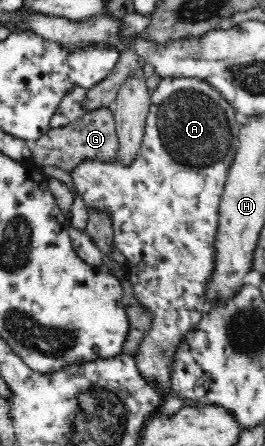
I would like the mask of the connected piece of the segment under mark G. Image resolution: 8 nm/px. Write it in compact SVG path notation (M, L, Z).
M112 107L86 112L78 121L66 127L50 128L44 136L29 143L30 162L38 166L54 166L72 172L84 161L112 163L117 160L118 138Z

